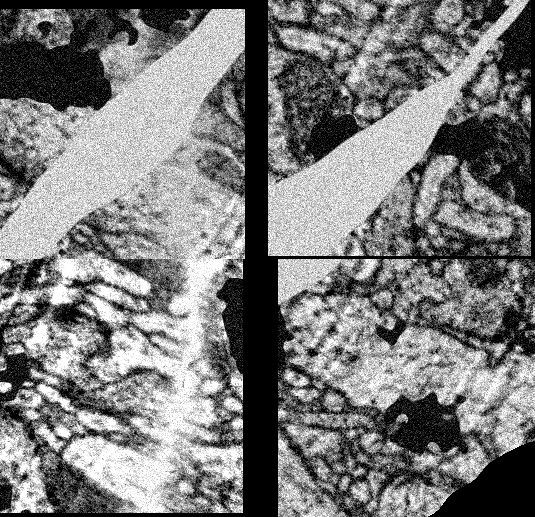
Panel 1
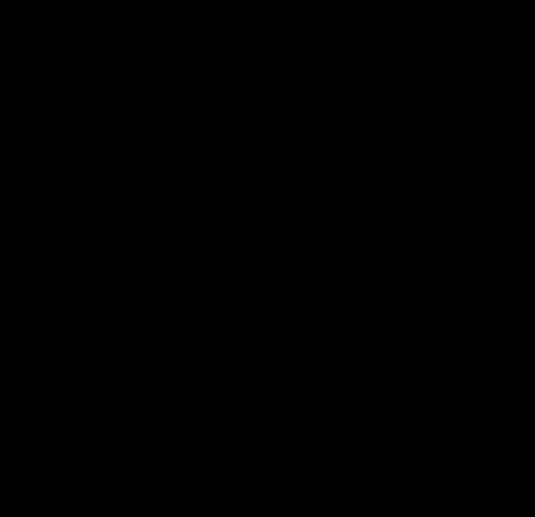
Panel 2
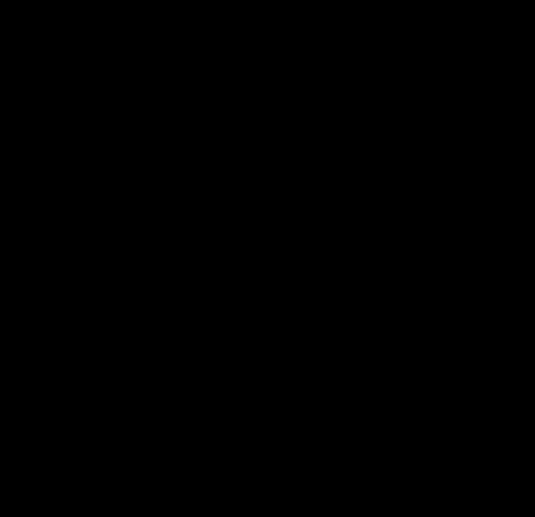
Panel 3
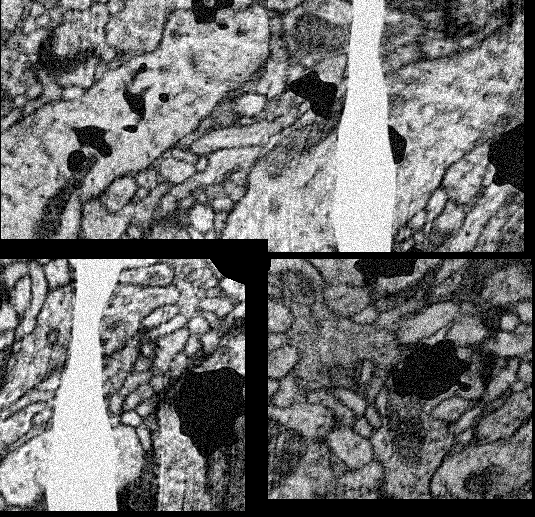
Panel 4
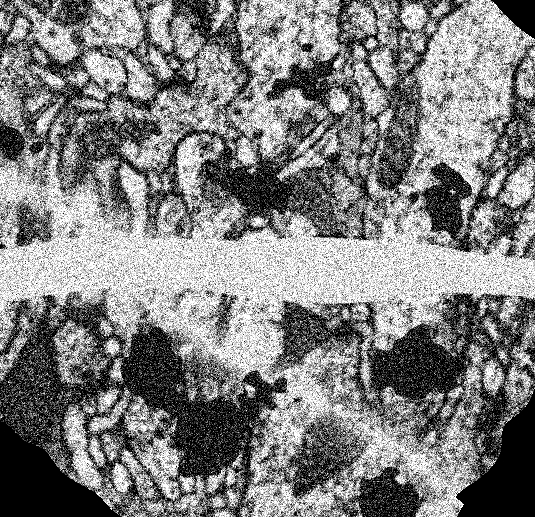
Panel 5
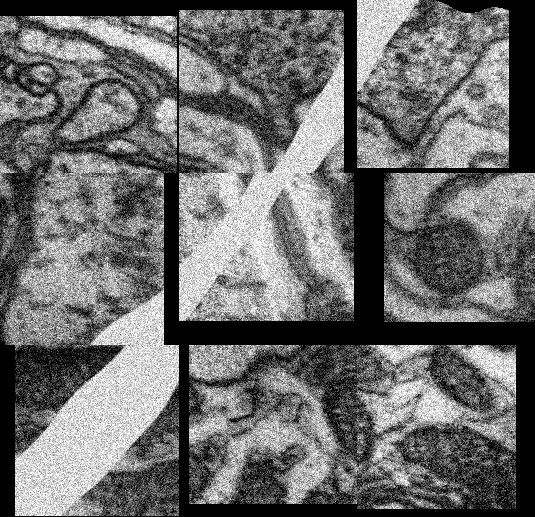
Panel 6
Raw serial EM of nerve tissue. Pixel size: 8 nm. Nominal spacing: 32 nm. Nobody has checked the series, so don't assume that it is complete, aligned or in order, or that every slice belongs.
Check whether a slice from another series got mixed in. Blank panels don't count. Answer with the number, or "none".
6

